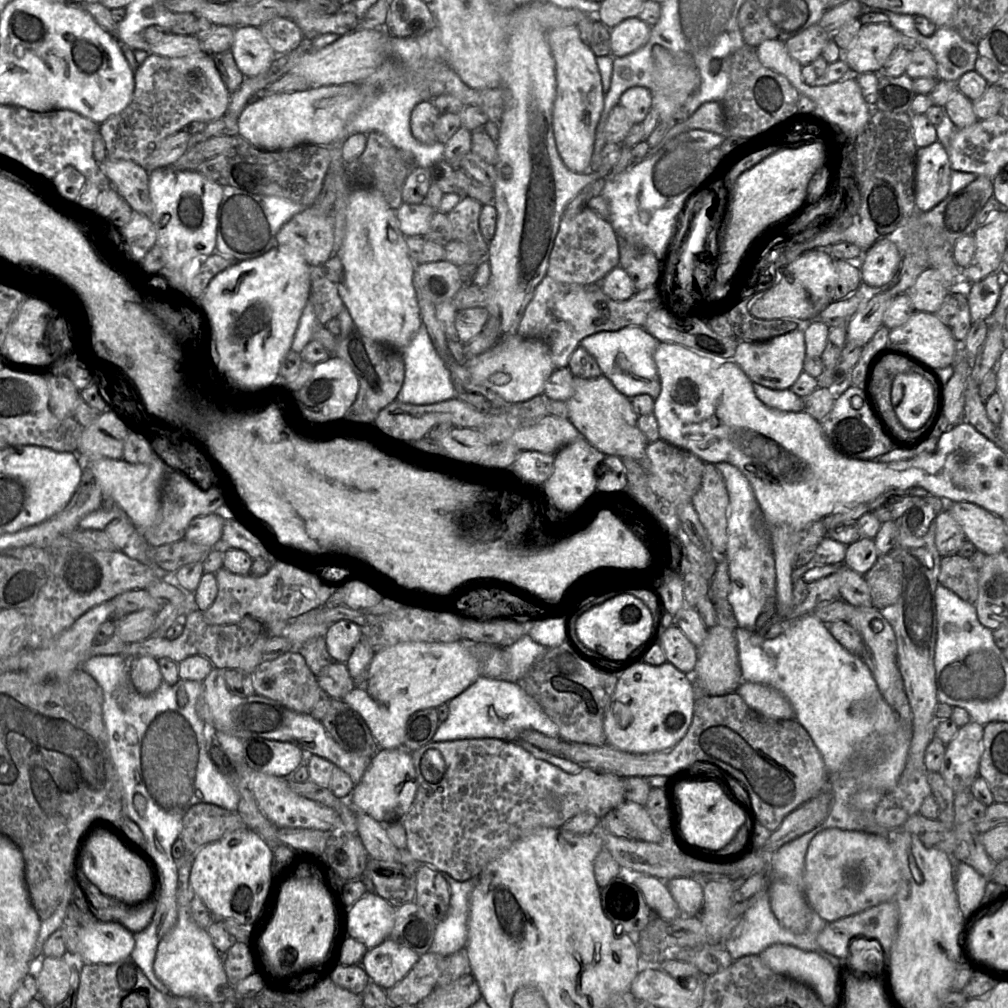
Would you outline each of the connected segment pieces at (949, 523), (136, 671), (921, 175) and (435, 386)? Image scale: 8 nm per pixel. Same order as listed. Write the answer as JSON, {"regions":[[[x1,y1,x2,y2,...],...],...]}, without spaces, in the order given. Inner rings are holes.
{"regions":[[[945,508,935,519,935,545,941,557,952,556,958,553,966,540,960,524]],[[140,656,129,660,129,680,139,693,154,693,163,682,158,659]],[[939,140,916,152,915,199,918,211,929,211,949,194,952,168]],[[422,325,410,343,400,351,405,365,405,377,397,401,415,405,429,405,456,398,450,372,436,351,432,340]]]}

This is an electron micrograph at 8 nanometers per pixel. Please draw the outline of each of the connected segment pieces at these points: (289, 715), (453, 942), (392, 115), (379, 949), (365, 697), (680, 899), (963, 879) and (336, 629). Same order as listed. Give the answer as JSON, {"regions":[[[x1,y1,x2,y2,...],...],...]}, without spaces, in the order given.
{"regions":[[[212,668,203,681,204,691,196,705,198,716,209,729,235,735,241,740,251,736,259,736,293,743,303,751,325,758,345,771,355,785,360,782,370,766,372,758,342,749,328,734,321,721,316,720,311,714,295,712,272,699,256,694,248,697,231,694,227,689,224,671,225,669]],[[446,873,442,874,450,885,450,907,445,917,437,923,429,951,448,956,466,947,470,899,479,877,458,881]],[[403,85,380,92,375,99,358,111,347,126,347,136,356,133,379,132,386,136,397,148,410,153,418,167,428,169,434,163,443,161,445,144,438,141,423,144,416,140,411,132,410,118,414,107,423,102,418,90,412,85]],[[388,938,369,948,360,965,371,981,383,989,390,989,409,973,419,959,417,952]],[[401,642,382,649,375,653,367,670,354,680,353,689,343,701,364,719,380,749,402,748,406,725,412,714,448,703,480,677,480,664,473,655,474,643,479,642]],[[675,877,665,883,679,907,681,916,699,916,703,904,703,884,699,880,688,877]],[[957,864,955,890,963,917,982,901,987,883,988,880,970,865]],[[340,620,330,625,324,638,333,660,345,664,362,639,362,634,363,628,348,620]]]}

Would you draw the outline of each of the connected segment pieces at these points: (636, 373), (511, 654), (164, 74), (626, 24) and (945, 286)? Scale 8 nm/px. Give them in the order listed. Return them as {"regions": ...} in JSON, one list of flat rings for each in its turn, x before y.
{"regions":[[[628,326,617,331,601,331,585,337,580,346,597,361,599,368,613,386,627,398,648,394,654,400,659,396,661,383,653,354,658,341,644,327]],[[524,635,517,642,507,648,508,671,505,680,519,682,536,659,540,658,547,648,538,644,529,635]],[[204,51,181,58,151,53,134,72,134,81,131,103,99,125,109,159,140,164,156,144,189,123,207,123,227,113,230,93,221,79,214,56]],[[630,17,611,28,610,55,622,57,642,47,650,37,651,27,637,17]],[[930,267,922,272,916,282,906,291,915,312,936,313,953,286,937,269]]]}

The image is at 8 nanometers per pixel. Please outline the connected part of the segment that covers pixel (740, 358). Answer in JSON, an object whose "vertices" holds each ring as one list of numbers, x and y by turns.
{"vertices":[[800,329,774,337,762,342,740,341,733,361,739,365,753,383,762,386,785,390,790,389,803,371,806,358,805,335]]}

